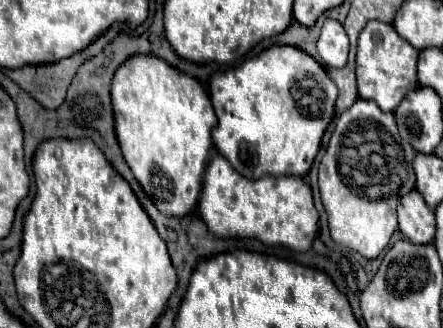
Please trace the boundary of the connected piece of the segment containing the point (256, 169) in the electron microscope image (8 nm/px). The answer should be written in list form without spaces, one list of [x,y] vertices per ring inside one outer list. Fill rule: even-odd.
[[[275,44],[235,68],[213,74],[209,82],[209,96],[219,120],[213,128],[213,142],[219,154],[225,156],[241,176],[259,178],[267,172],[277,176],[305,176],[319,152],[321,138],[333,120],[337,86],[331,82],[325,68],[309,54],[295,46]]]

